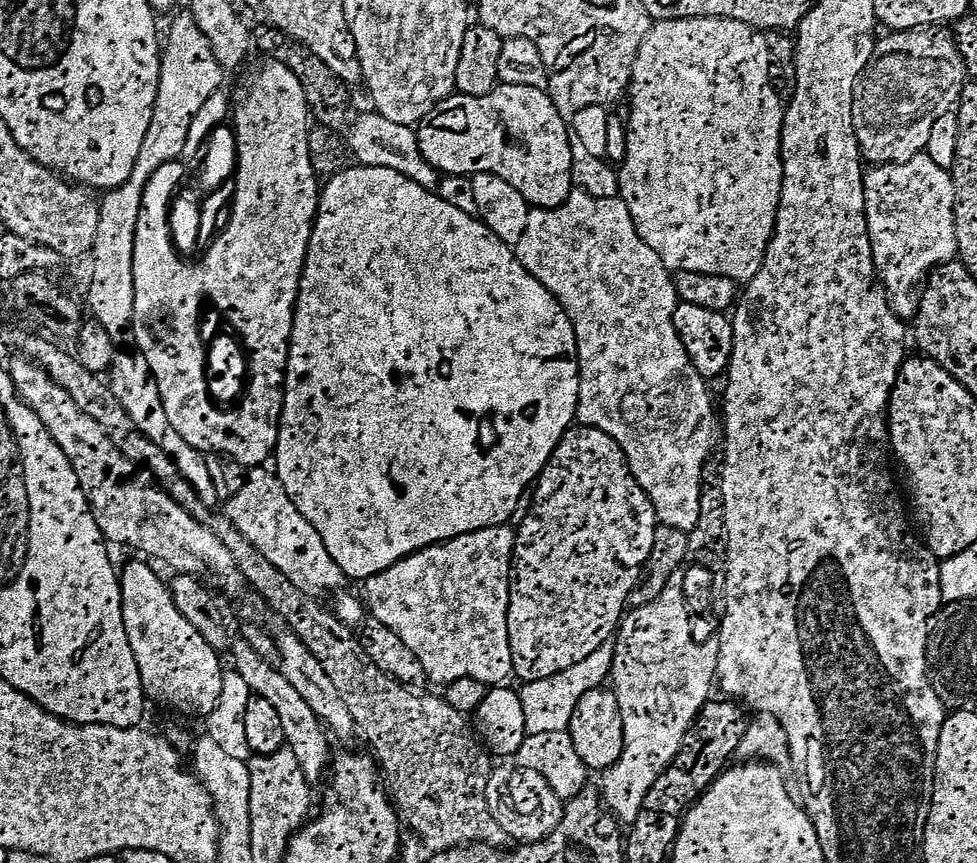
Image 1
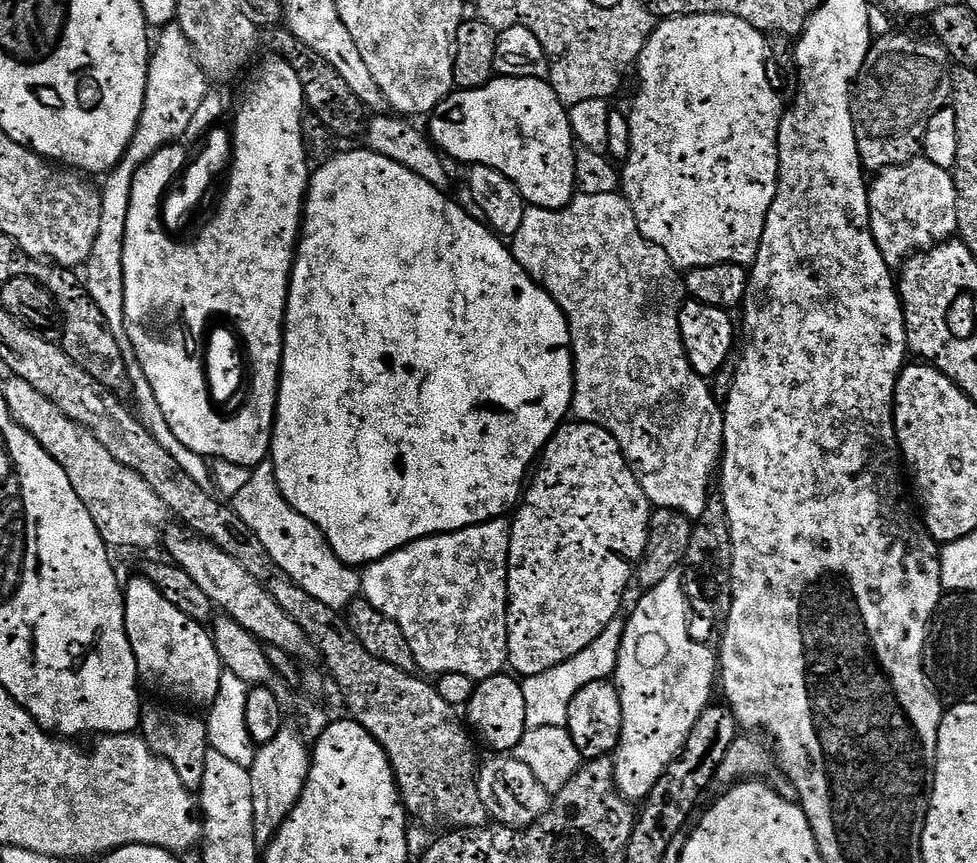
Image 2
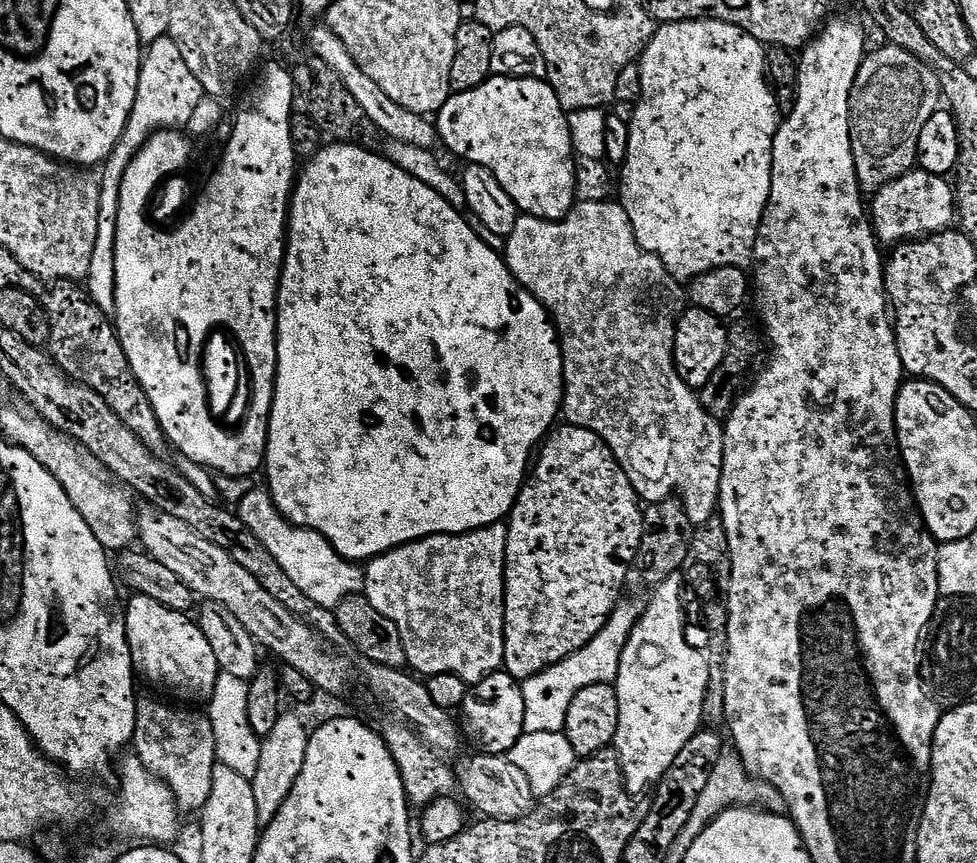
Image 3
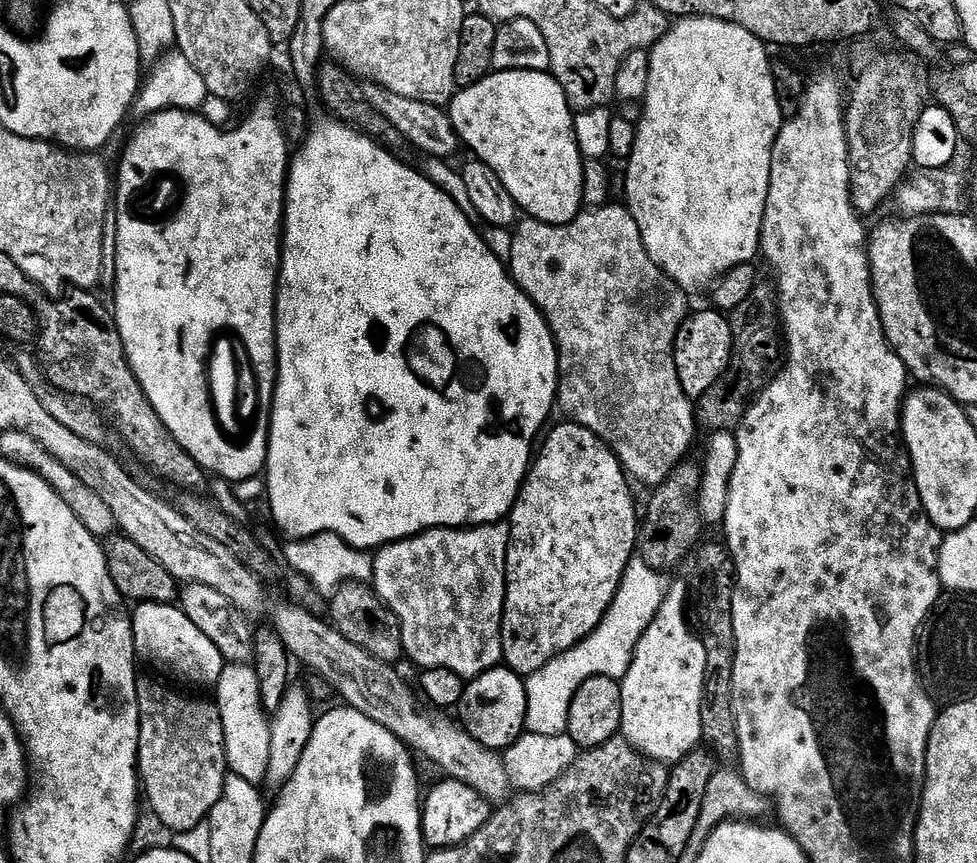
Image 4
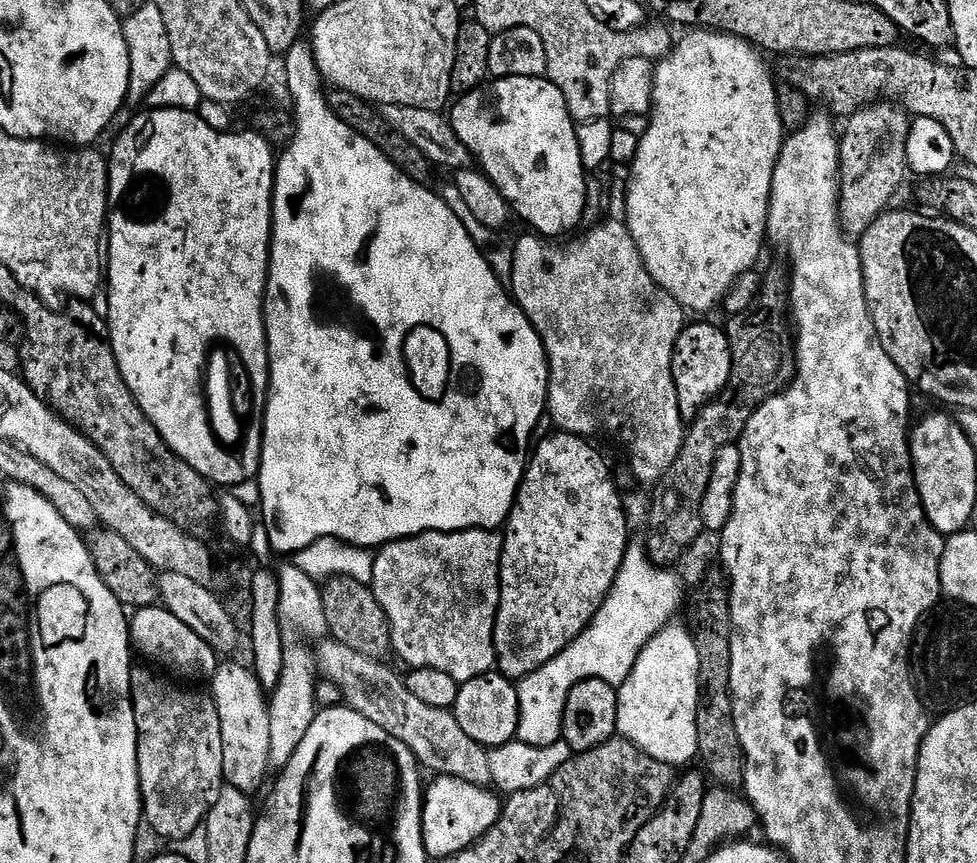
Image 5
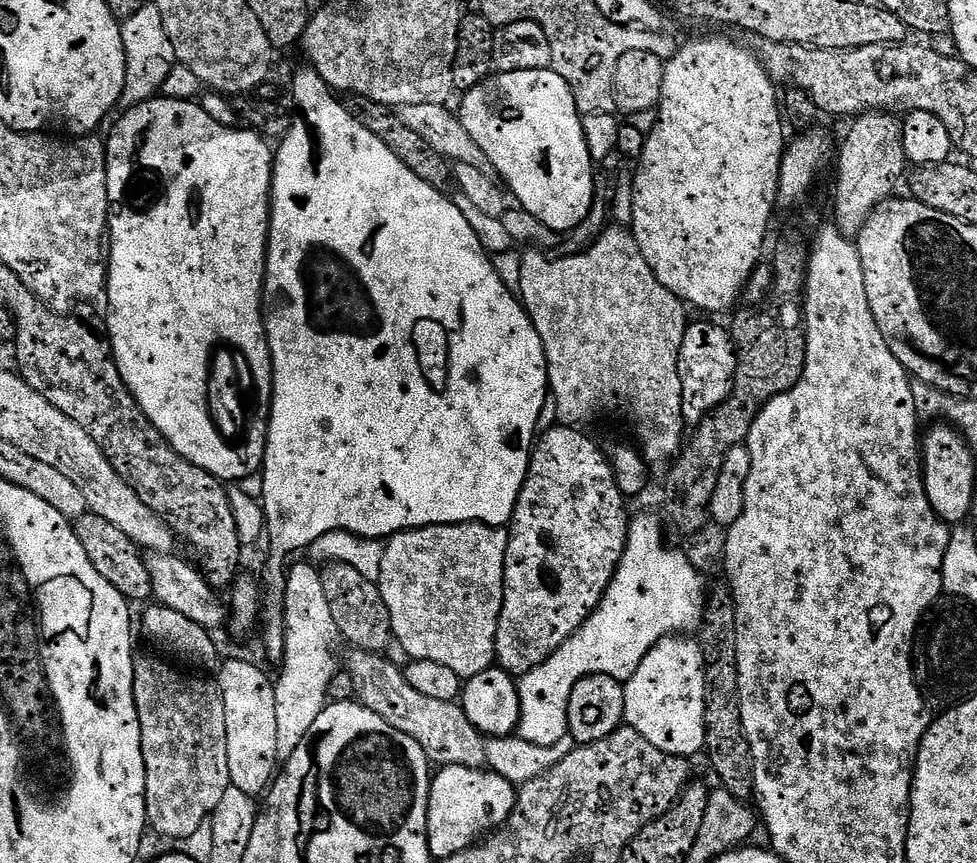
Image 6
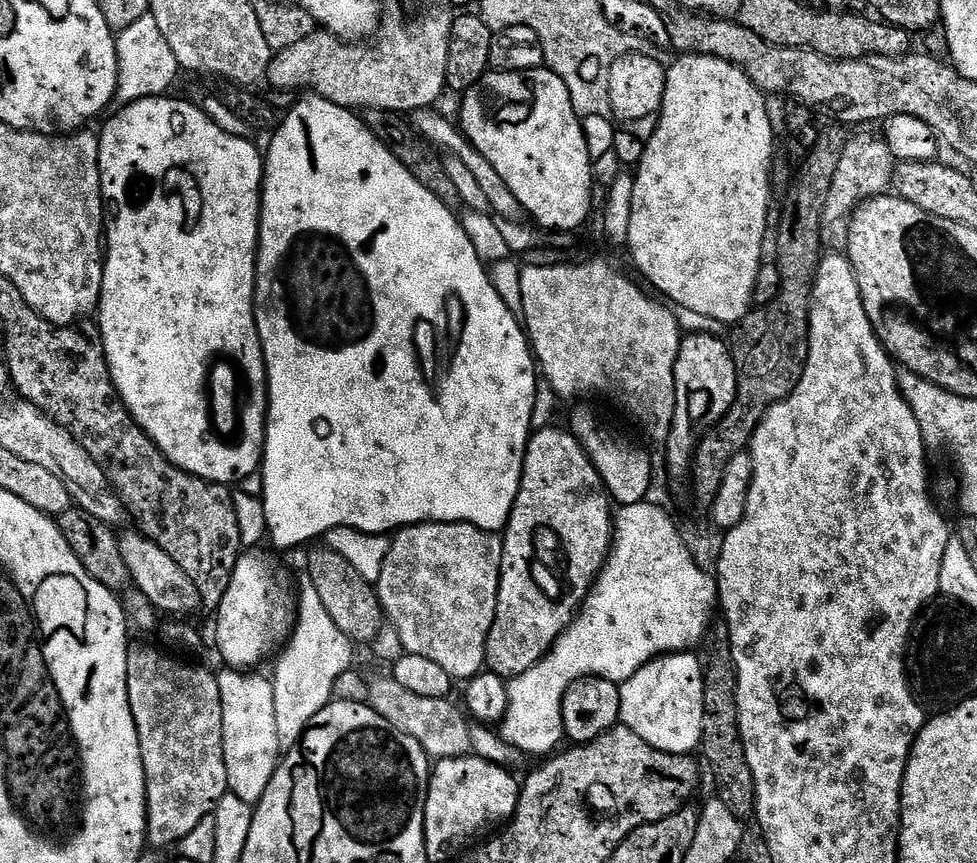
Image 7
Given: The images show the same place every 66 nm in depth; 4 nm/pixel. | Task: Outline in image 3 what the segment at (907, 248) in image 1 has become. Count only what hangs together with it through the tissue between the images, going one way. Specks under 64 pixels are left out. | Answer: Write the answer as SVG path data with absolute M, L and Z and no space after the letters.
M913 170L875 193L873 200L876 201L870 204L870 219L877 241L884 246L899 246L909 240L949 231L958 216L958 196L948 182L943 176Z

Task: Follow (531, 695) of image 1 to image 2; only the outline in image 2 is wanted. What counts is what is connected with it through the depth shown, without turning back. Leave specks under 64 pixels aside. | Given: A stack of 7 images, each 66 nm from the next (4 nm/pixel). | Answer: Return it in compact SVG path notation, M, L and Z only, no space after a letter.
M617 618L594 638L586 650L582 650L574 658L562 662L556 668L551 668L548 672L543 672L537 676L527 677L523 681L524 697L526 698L526 722L529 729L533 728L567 728L568 715L570 714L570 702L590 682L608 680L616 671L618 654L620 653L620 643L624 637L625 621Z

